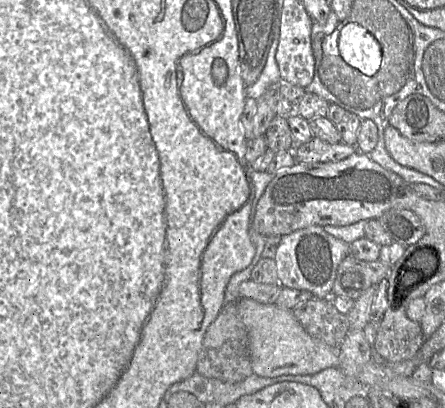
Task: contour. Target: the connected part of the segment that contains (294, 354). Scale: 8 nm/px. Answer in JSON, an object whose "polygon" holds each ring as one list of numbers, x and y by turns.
{"polygon":[[253,299,237,300,239,316,249,337,251,365,254,374,262,377,311,375,339,366,339,348,333,348,311,337,295,318,292,310,275,304,262,304]]}

